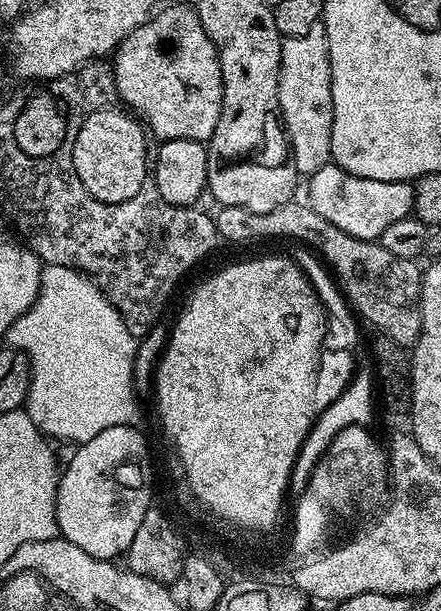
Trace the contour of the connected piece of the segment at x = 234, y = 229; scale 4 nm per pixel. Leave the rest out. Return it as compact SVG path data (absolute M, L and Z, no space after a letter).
M293 201L278 205L278 209L270 209L270 213L250 213L241 207L220 207L215 212L216 234L221 240L229 239L232 243L248 243L251 239L288 239L297 244L309 247L326 264L328 271L334 276L344 298L350 304L351 310L355 312L361 320L373 323L377 332L383 333L388 338L408 349L415 343L422 317L420 316L420 277L421 268L413 260L394 257L394 253L382 249L379 241L370 239L359 239L350 237L338 229L338 225L330 225L326 217L318 217L314 209L309 207L307 202Z

